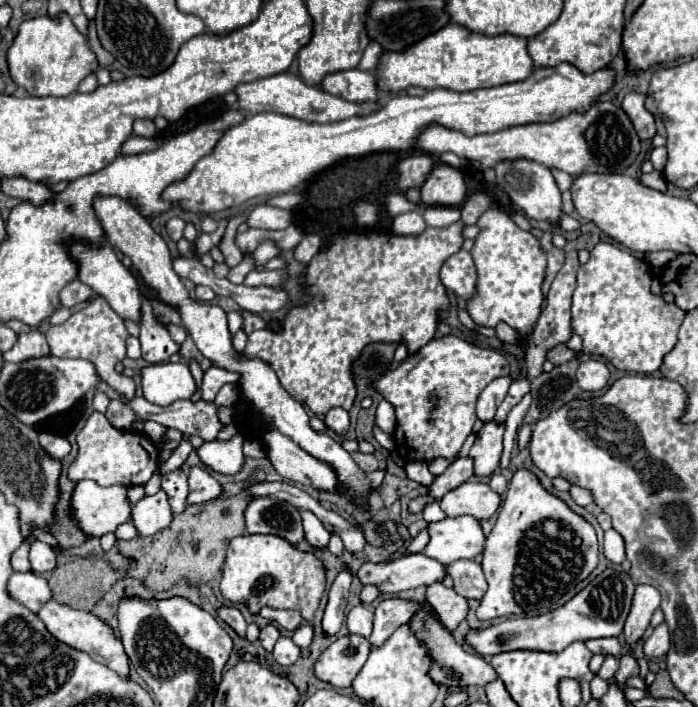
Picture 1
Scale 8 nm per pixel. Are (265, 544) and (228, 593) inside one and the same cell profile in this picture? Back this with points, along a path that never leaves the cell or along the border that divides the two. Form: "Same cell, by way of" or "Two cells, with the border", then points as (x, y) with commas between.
Same cell, by way of (247, 567)

